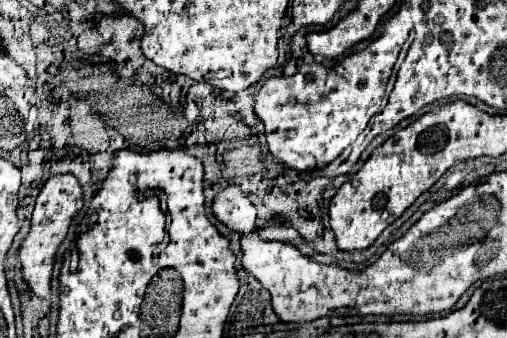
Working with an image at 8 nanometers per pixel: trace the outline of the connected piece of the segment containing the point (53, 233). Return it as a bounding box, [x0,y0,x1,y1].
[19,173,83,297]

